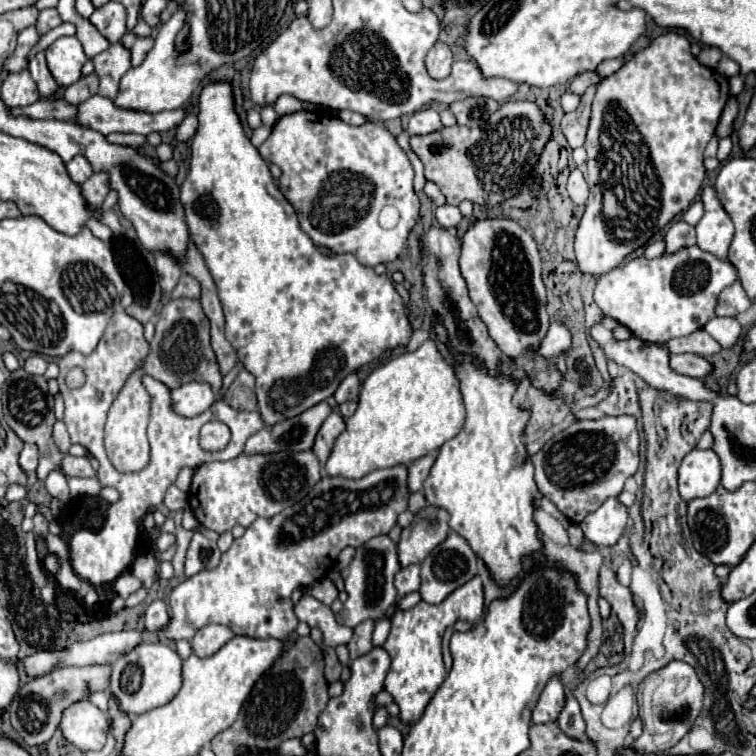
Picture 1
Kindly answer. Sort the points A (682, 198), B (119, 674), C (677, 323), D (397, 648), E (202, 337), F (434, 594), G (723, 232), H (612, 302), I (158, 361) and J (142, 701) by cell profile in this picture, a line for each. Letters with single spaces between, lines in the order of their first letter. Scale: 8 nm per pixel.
A
B J
C H
D
E I
F
G

